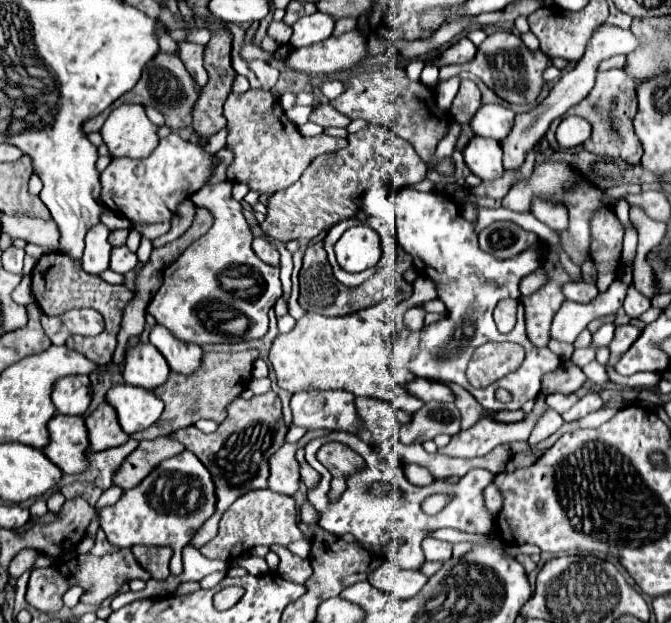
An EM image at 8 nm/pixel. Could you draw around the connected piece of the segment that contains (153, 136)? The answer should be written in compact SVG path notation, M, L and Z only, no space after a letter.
M123 104L115 108L101 128L101 136L113 158L145 158L157 148L157 126L147 118L141 104Z

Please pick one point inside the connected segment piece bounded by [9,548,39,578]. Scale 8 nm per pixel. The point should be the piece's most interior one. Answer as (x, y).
(26, 559)

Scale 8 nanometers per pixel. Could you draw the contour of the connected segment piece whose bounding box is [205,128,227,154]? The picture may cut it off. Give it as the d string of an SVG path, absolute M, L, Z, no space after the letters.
M223 128L223 130L219 132L219 136L213 136L213 138L205 144L205 152L217 154L217 152L223 148L223 144L225 144L225 136L227 136L227 128Z

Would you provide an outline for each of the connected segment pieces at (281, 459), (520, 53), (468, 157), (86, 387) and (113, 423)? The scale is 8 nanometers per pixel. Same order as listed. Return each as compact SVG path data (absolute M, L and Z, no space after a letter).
M303 436L297 444L285 444L281 446L269 460L271 476L269 476L269 488L281 494L295 494L301 482L299 476L299 462L295 458L295 452L299 446L305 446L309 440Z
M497 30L479 46L477 56L465 64L469 72L479 76L487 88L491 88L499 98L511 102L511 104L531 104L539 96L543 88L543 70L549 66L549 58L537 50L531 52L521 42L521 38L515 32Z
M473 136L471 142L463 150L463 156L465 156L465 164L469 166L469 170L475 176L479 176L483 182L493 182L501 178L501 174L505 172L503 162L501 162L503 158L501 144L491 138Z
M69 376L57 380L53 388L53 404L59 414L83 416L91 404L89 376Z
M99 404L87 418L85 424L89 428L89 450L99 452L107 448L121 446L129 440L117 420L117 412L111 404Z

